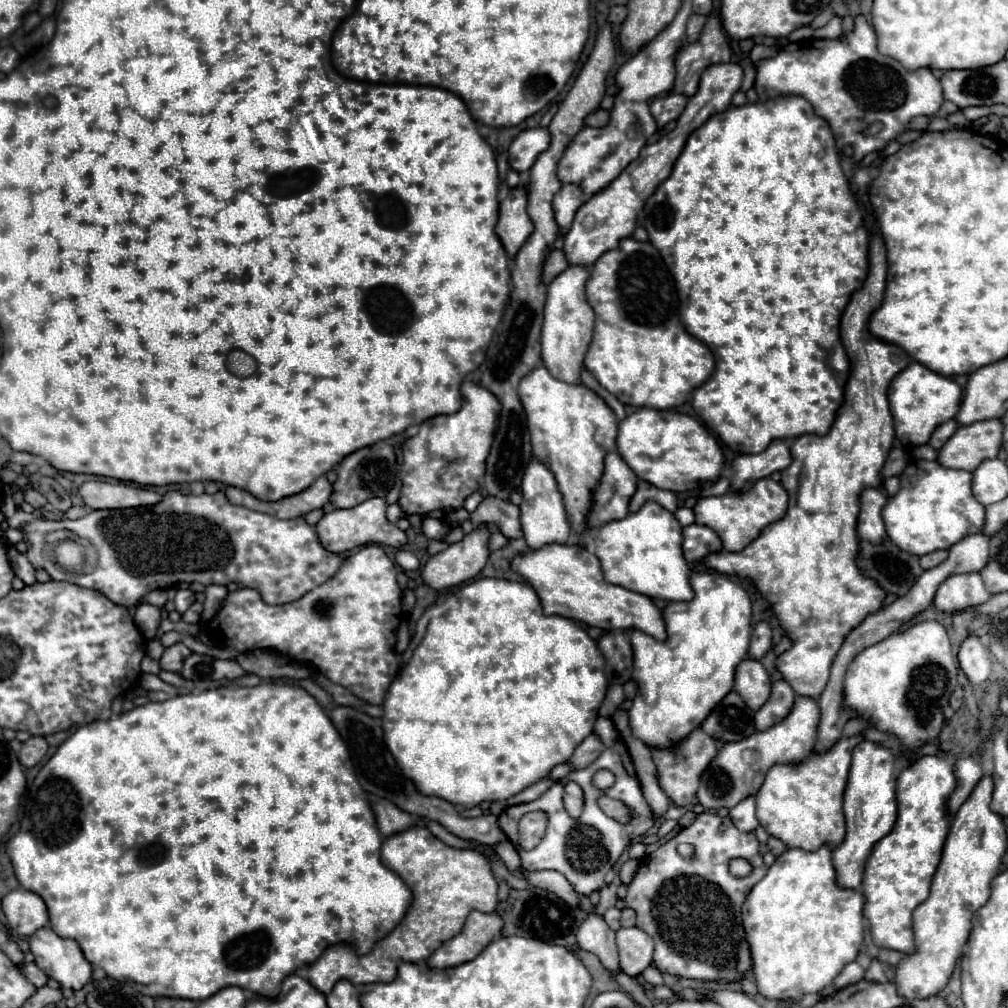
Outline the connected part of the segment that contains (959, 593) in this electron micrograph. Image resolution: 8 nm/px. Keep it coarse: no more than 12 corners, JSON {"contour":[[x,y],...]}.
{"contour":[[978,572],[952,574],[934,606],[956,612],[990,598]]}

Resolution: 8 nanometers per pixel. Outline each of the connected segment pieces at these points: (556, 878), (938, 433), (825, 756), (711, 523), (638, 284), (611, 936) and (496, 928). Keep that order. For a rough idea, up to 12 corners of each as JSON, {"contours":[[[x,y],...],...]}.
{"contours":[[[554,870],[524,872],[536,888],[580,908],[580,894]],[[948,420],[938,426],[930,438],[930,446],[940,450],[956,432],[958,422]],[[852,748],[772,766],[756,818],[788,848],[844,840]],[[760,478],[746,492],[698,498],[696,524],[740,552],[788,508]],[[634,238],[592,266],[584,368],[622,404],[678,408],[714,356]],[[590,912],[578,946],[620,972],[616,934],[602,916]],[[472,910],[462,932],[430,954],[430,968],[474,960],[504,922]]]}

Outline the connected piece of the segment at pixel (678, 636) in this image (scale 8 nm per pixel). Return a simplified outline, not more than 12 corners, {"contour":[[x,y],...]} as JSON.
{"contour":[[718,572],[628,630],[630,728],[666,748],[732,690],[752,602]]}

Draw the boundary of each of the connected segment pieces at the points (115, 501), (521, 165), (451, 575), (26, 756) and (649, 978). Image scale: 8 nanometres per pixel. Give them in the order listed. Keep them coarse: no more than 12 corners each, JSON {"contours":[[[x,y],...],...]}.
{"contours":[[[84,482],[78,490],[94,510],[154,506],[160,494],[130,484]],[[546,128],[522,130],[508,148],[516,172],[532,168],[550,144]],[[492,526],[430,556],[422,578],[436,590],[480,574]],[[30,736],[18,760],[24,768],[36,766],[48,752],[44,736]],[[648,966],[642,976],[648,984],[660,986],[662,972],[656,966]]]}

